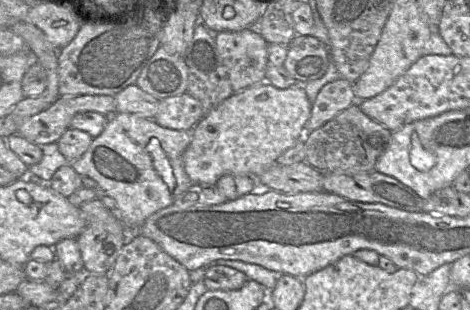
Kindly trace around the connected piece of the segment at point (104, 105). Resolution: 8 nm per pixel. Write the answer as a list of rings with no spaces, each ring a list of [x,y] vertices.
[[[63,95],[48,108],[29,117],[17,134],[36,145],[57,142],[70,128],[72,118],[80,112],[94,111],[106,116],[115,113],[112,95]]]

